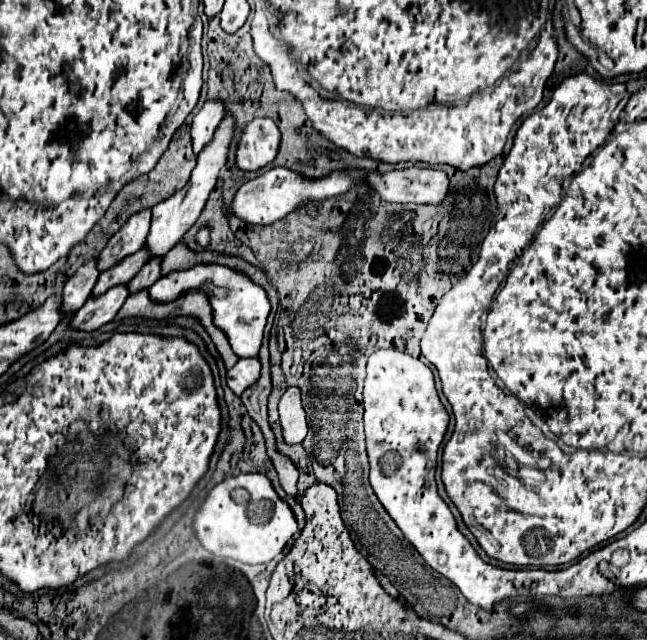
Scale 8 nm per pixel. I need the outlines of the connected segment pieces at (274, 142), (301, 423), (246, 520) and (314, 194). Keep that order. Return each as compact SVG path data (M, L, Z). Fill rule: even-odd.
M252 119L246 123L236 151L240 171L258 171L274 161L280 145L280 131L272 119Z
M296 387L286 389L286 393L282 395L278 403L278 413L280 413L284 443L288 445L302 443L302 439L308 433L308 423L306 423L306 413L302 409L302 401L300 401L300 391Z
M260 473L224 477L208 491L192 519L192 531L206 551L250 565L276 559L286 547L286 543L292 537L300 535L300 529L302 527L296 523L290 507L280 497L276 497L270 479ZM236 487L242 487L250 493L246 505L236 505L230 499L230 491Z
M274 167L266 173L262 173L260 177L246 181L238 189L238 193L234 195L228 211L234 217L246 221L248 225L272 225L272 223L284 219L290 211L294 211L302 203L324 201L324 199L330 199L330 197L336 197L336 195L350 191L354 187L354 183L358 181L358 175L362 175L362 173L358 173L358 171L332 171L324 179L306 179L290 169Z

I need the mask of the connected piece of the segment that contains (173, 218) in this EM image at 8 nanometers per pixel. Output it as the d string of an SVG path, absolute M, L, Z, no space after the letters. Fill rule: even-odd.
M228 115L218 125L218 129L214 133L214 139L198 155L198 165L194 167L192 177L186 183L186 187L152 209L152 225L150 225L150 233L148 233L148 239L146 239L146 249L150 249L150 259L164 257L182 239L182 235L196 223L196 219L200 217L200 211L204 209L204 203L208 201L208 195L212 193L212 189L218 181L218 173L226 165L226 155L228 155L228 147L232 143L232 135L234 135L234 119L232 119L232 115Z

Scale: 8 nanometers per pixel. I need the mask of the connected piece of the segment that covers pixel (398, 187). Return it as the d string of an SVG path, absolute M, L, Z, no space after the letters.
M400 169L384 175L370 173L370 187L390 203L438 205L448 193L448 177L440 169Z

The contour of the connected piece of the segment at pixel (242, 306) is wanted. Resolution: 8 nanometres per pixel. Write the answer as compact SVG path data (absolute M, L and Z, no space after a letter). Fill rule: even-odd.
M196 265L186 271L174 271L162 279L158 279L150 289L150 299L156 303L176 301L180 295L192 289L204 289L208 295L208 303L212 307L212 321L218 329L222 329L230 341L230 347L238 357L256 357L264 337L264 325L270 313L270 303L266 291L260 285L254 285L244 273L228 269L224 265Z

